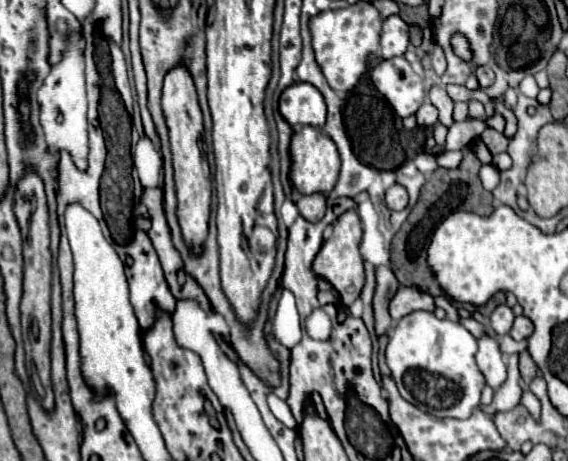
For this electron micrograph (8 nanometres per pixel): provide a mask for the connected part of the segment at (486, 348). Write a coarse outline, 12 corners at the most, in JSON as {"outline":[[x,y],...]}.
{"outline":[[494,336],[478,340],[476,362],[492,390],[506,380]]}

